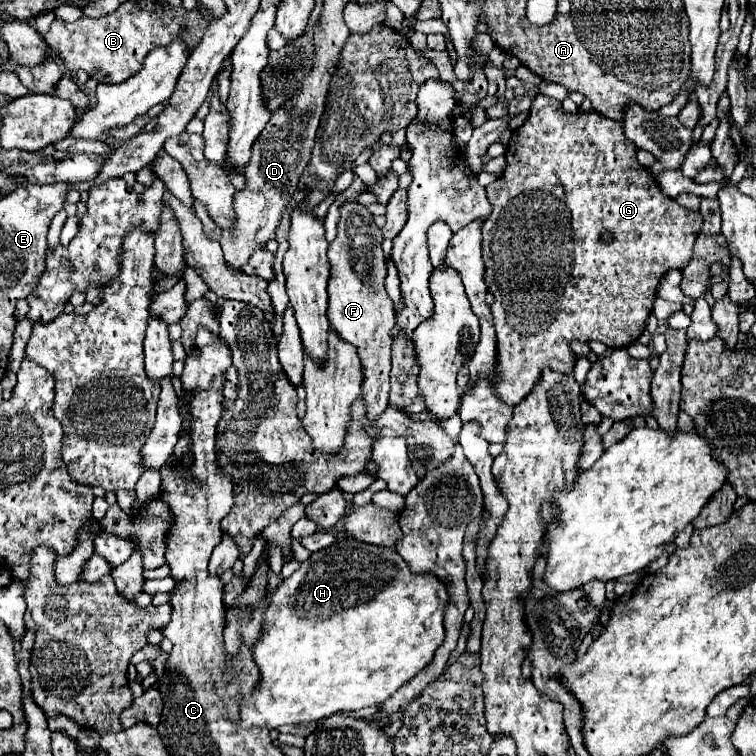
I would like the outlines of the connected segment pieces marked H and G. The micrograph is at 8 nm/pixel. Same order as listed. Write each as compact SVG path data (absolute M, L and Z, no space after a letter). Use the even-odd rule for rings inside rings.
M356 538L348 540L338 540L332 546L314 552L306 562L300 564L300 568L290 576L284 578L278 588L272 594L272 602L266 610L266 620L264 620L264 634L262 638L254 644L252 654L254 660L260 668L260 682L256 690L242 700L240 708L240 718L242 726L268 726L268 728L280 728L282 724L302 724L302 722L312 722L320 720L324 716L330 716L340 710L360 710L366 706L378 706L386 702L400 686L404 686L408 680L412 680L428 662L432 662L436 648L442 646L444 642L444 610L448 606L448 590L444 588L444 582L436 578L434 574L414 574L410 566L400 558L396 548L386 548L386 546L372 546L366 542L358 542Z
M536 96L528 114L528 120L516 128L510 136L508 142L508 150L506 150L506 170L504 174L492 182L490 186L486 186L486 196L488 202L492 204L492 214L490 218L482 224L482 236L484 236L484 266L486 266L486 286L488 290L494 294L494 304L492 308L492 316L494 316L494 328L496 328L496 342L498 342L498 368L492 380L496 380L496 390L500 394L500 398L504 398L504 402L508 404L520 404L528 392L532 392L536 388L536 382L540 382L540 374L544 368L562 372L562 374L570 374L574 372L574 364L576 364L576 354L570 348L572 340L580 340L580 342L590 342L590 340L600 340L604 342L608 348L622 348L622 346L630 346L632 342L636 342L640 338L640 334L644 332L646 320L650 316L654 298L656 298L656 286L660 282L660 278L672 270L672 268L684 268L690 258L692 258L692 244L696 240L696 234L700 232L702 226L702 216L680 206L674 198L666 196L662 192L662 188L658 186L656 178L652 174L648 174L648 170L636 160L636 152L638 148L632 146L632 142L628 142L628 138L624 138L624 128L622 122L604 118L602 114L596 112L576 112L576 114L568 114L562 110L560 102L556 102L554 98L548 96ZM602 234L610 234L610 240L604 242Z

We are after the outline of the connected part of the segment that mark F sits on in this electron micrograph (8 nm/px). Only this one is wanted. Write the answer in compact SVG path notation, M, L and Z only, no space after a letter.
M348 198L340 204L340 222L338 236L328 248L330 258L330 306L328 320L334 332L340 338L358 348L364 382L362 396L366 400L368 418L376 418L388 406L390 392L390 350L392 350L392 326L396 326L396 314L392 300L384 290L386 278L386 256L382 252L382 232L374 224L374 216L364 204L358 204L358 198Z

